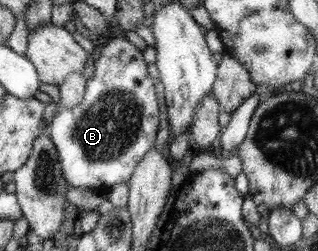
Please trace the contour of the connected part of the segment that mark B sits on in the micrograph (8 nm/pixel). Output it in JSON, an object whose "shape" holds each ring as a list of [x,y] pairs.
{"shape":[[[122,38],[102,41],[98,59],[94,61],[94,73],[86,82],[84,97],[80,105],[66,109],[62,107],[56,117],[44,127],[45,134],[57,147],[61,169],[70,186],[74,188],[98,188],[127,183],[134,169],[145,154],[155,145],[156,130],[160,126],[160,104],[154,92],[152,77],[148,74],[145,55],[134,44]]]}

